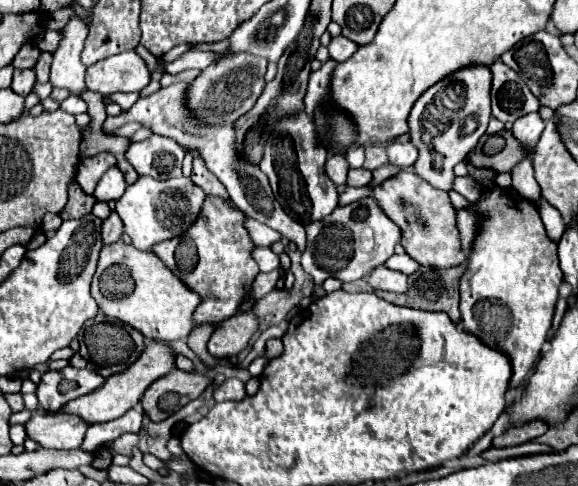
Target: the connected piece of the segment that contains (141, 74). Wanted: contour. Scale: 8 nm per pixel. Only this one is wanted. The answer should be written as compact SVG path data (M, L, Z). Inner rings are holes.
M134 50L104 58L86 70L88 90L102 96L114 92L140 92L148 82L150 70Z

